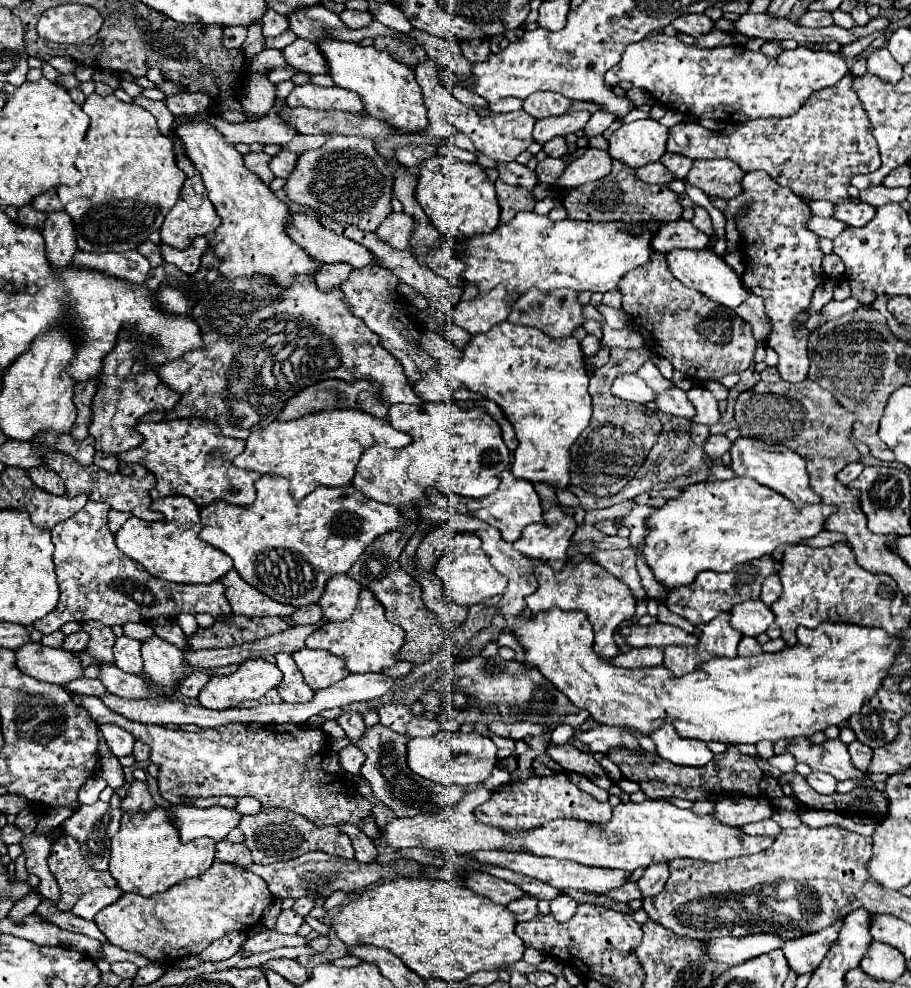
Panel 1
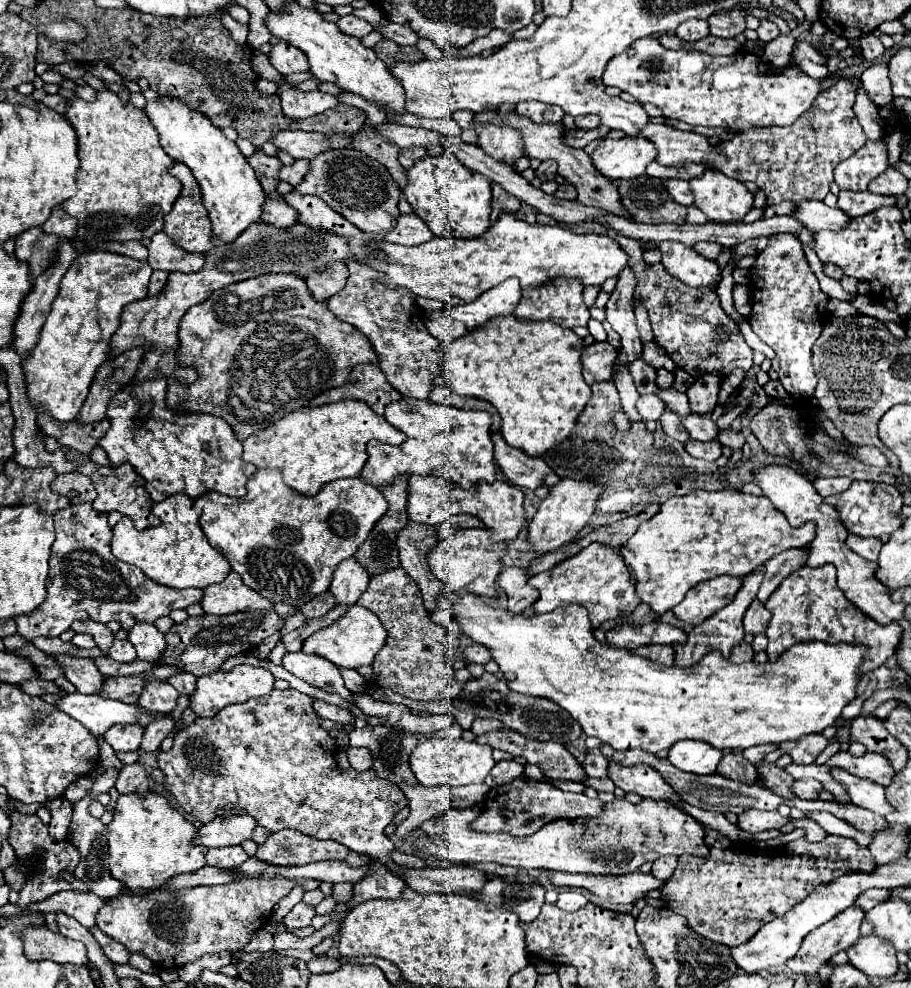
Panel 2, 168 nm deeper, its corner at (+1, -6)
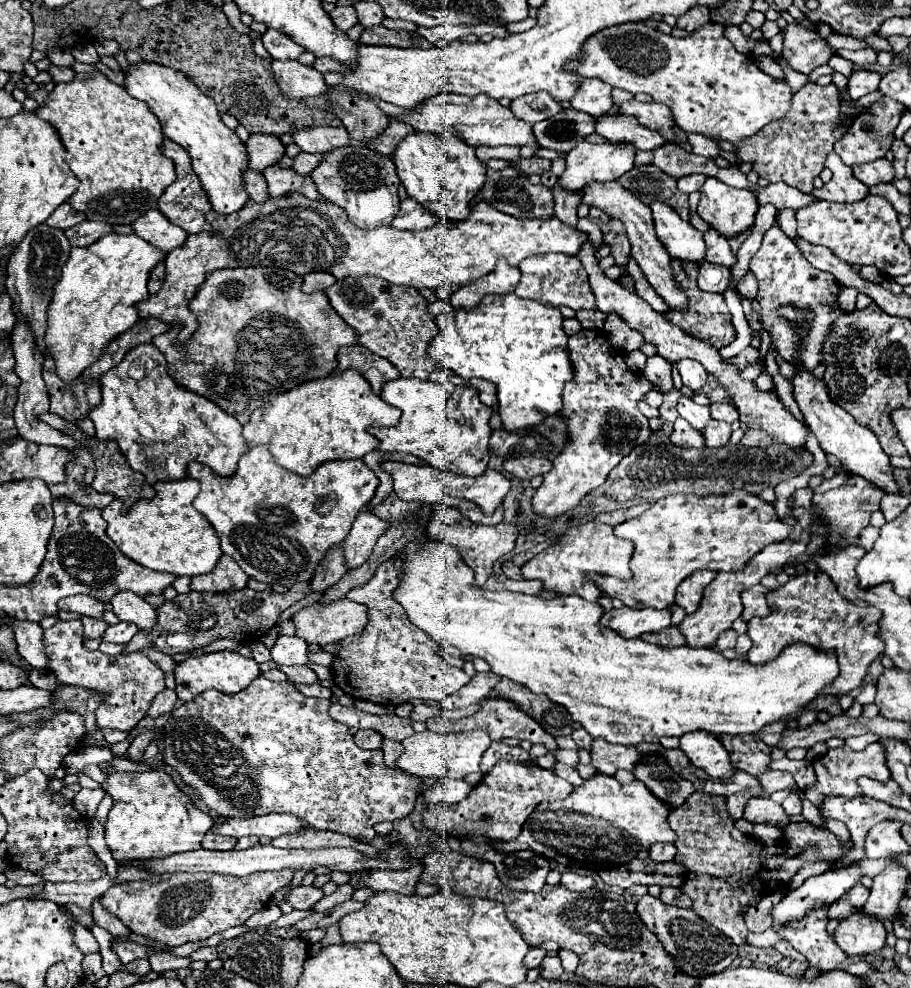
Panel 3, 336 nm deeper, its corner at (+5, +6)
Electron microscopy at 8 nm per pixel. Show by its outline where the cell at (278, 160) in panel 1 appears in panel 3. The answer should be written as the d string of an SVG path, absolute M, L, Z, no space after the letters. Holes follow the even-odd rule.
M298 153L298 155L294 157L292 169L294 169L298 175L308 175L308 173L318 165L320 159L322 159L320 153Z

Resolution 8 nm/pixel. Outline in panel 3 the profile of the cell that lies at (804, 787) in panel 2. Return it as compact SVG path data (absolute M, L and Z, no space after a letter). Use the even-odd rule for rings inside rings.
M768 771L768 773L764 773L764 777L758 777L758 779L768 795L774 791L780 791L780 789L788 789L796 783L792 773L788 773L788 771Z

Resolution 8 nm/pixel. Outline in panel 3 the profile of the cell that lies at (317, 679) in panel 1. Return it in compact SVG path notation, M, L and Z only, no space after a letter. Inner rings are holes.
M280 637L276 645L272 647L272 659L282 665L312 665L310 659L310 649L308 643L300 637Z

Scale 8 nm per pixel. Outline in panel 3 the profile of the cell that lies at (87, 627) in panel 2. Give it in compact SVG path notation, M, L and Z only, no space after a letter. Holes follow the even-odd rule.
M72 595L72 597L66 597L64 601L60 601L60 609L62 611L74 611L78 615L102 619L104 603L100 603L100 601L96 601L94 597L88 597L88 595Z

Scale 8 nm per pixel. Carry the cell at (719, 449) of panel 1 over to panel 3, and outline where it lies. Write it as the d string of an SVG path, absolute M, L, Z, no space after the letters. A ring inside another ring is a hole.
M682 417L676 419L670 439L674 445L680 445L680 447L696 447L696 449L704 447L702 433L696 431L692 425L688 425L688 421L684 421Z

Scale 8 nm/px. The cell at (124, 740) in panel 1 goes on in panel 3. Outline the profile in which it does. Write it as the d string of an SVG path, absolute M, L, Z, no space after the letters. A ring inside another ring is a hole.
M60 621L54 627L44 631L44 643L48 645L48 653L52 657L48 669L54 671L62 685L80 685L82 681L96 681L96 689L108 693L106 701L96 709L96 723L102 729L118 729L130 733L138 721L146 715L152 699L166 687L164 673L148 661L144 653L128 653L128 655L104 655L100 651L86 651L82 647L82 623L76 621Z

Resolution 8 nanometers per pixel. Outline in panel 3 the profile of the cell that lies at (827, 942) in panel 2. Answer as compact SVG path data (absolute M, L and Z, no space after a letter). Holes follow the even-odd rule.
M862 883L854 885L844 897L840 897L840 901L836 901L836 905L828 907L828 917L830 919L850 917L850 915L858 913L864 907L866 899L868 899L868 889Z

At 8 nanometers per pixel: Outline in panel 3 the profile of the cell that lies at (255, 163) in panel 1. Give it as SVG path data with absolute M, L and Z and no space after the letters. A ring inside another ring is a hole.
M250 135L246 141L250 167L258 173L276 165L284 157L284 145L276 135Z

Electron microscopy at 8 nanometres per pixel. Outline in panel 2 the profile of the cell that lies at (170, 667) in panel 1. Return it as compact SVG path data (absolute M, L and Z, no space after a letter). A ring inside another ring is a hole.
M136 623L128 631L128 639L134 643L138 657L144 661L158 661L166 649L164 633L160 633L152 623Z

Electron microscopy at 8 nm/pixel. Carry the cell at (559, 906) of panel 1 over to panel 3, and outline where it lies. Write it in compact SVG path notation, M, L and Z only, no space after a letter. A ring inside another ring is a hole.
M568 871L568 873L562 873L562 885L570 891L586 891L586 889L594 887L594 879Z

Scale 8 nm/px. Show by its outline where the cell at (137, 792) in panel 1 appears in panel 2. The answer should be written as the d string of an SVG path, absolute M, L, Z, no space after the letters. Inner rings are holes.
M140 763L124 765L120 769L120 775L116 779L116 791L118 793L140 793L144 795L148 791L148 771Z

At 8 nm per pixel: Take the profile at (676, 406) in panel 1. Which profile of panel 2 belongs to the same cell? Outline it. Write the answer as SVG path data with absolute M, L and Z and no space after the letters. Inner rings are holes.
M692 413L692 415L684 417L682 423L684 423L686 431L692 435L692 439L696 439L696 441L714 441L714 439L718 439L718 427L708 415L702 417L702 415Z

